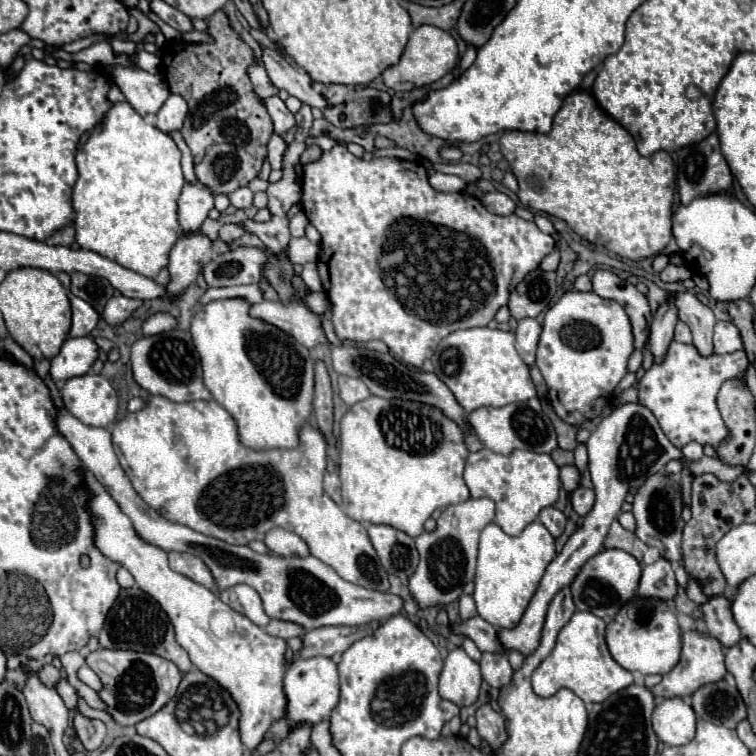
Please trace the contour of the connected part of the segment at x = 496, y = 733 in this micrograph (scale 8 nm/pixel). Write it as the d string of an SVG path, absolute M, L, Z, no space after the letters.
M483 705L475 713L477 717L477 731L481 739L489 743L493 751L497 751L505 741L507 741L507 731L505 731L505 719L501 713L495 713L491 705Z

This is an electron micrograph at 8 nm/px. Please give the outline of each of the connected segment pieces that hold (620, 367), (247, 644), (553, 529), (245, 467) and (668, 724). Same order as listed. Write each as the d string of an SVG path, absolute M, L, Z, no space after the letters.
M567 291L545 313L537 349L537 367L549 387L549 399L555 413L565 423L573 425L583 425L599 415L615 385L625 377L631 351L631 323L617 301L601 299L593 291Z
M85 471L85 485L89 487L89 491L93 491L89 511L93 517L95 543L99 551L131 571L137 585L145 593L149 593L171 619L177 643L189 653L191 663L231 693L241 711L241 741L249 753L257 751L257 747L265 741L271 725L287 715L287 697L283 691L287 641L269 635L267 631L263 631L263 627L233 611L207 587L201 587L185 575L171 571L167 565L167 553L137 537L129 517L117 507L117 503L89 471Z
M545 507L541 513L539 513L539 521L547 527L547 531L553 535L553 537L559 537L565 529L565 515L555 509L555 507Z
M151 395L147 399L147 405L135 413L127 413L121 421L115 423L113 427L113 447L115 447L115 453L119 457L119 463L121 467L125 469L125 473L129 475L135 491L157 511L161 511L161 515L165 515L165 519L173 521L173 523L181 523L181 525L187 525L195 531L201 531L205 535L211 535L211 537L217 537L221 541L227 541L227 543L237 543L237 545L249 545L251 541L255 539L265 539L265 533L273 527L281 527L281 529L287 529L287 531L293 531L297 533L301 539L305 539L305 543L309 545L309 551L311 555L315 555L317 559L321 559L325 565L333 567L335 573L339 577L343 577L345 581L349 583L355 583L355 585L361 585L365 589L373 589L373 591L387 591L389 589L389 581L387 581L387 571L381 567L381 561L377 557L377 551L375 547L371 545L369 541L369 535L367 535L367 529L363 527L363 523L351 519L329 495L325 495L323 491L323 473L325 473L325 467L327 467L327 441L325 441L325 435L311 423L305 423L301 429L299 429L299 445L293 447L293 449L265 449L265 451L255 451L255 449L249 449L245 447L241 441L239 441L239 433L237 433L237 423L235 419L229 415L227 409L223 409L217 401L187 401L187 403L175 403L167 397L161 397L161 395Z
M661 699L653 711L653 731L665 745L685 745L695 737L695 711L681 699Z

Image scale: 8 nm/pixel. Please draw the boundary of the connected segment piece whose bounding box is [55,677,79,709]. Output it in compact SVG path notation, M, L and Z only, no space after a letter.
M63 677L55 683L55 689L57 689L57 693L59 693L61 699L63 699L63 703L65 703L69 709L77 709L79 695L77 695L77 691L75 691Z

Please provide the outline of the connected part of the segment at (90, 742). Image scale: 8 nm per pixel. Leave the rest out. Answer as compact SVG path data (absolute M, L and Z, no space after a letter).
M77 709L75 711L75 719L73 719L73 725L75 725L75 733L79 737L79 741L83 743L83 747L87 751L95 751L103 745L105 741L105 735L107 735L107 729L105 725L99 721L99 719L87 719L85 715L81 715L81 711Z

